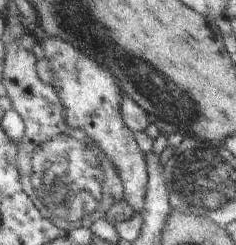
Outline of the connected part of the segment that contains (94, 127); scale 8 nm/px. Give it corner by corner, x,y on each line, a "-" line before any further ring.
48,36
39,42
44,47
44,57
50,61
52,70
52,85
58,89
59,97
67,107
67,120
73,127
79,127
85,131
93,142
105,155
111,155
112,163
119,169
125,187
124,199
135,209
137,214
143,213
146,206
146,193
148,190
149,170
145,152
141,151
134,131
123,121
121,115
121,101
127,99
119,87
119,79
93,59
85,51
81,51
69,41
63,41
61,37
51,39

